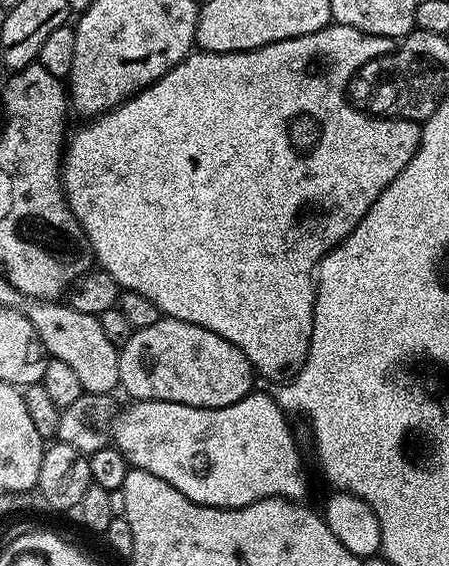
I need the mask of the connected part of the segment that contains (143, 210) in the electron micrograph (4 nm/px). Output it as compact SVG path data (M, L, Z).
M331 22L323 30L315 30L315 34L287 38L283 42L246 52L197 50L163 74L163 78L142 92L136 92L130 100L123 101L118 108L85 122L74 136L72 133L68 137L61 161L61 185L65 187L65 200L89 240L100 271L111 274L124 291L151 298L151 302L159 306L162 317L191 322L219 334L219 338L227 338L227 342L243 350L258 377L266 376L276 382L292 380L295 374L299 374L311 342L313 303L317 297L317 265L335 245L341 244L343 238L355 230L355 226L359 226L363 214L371 210L379 194L383 194L383 190L399 178L407 162L411 162L421 141L422 125L418 121L361 113L345 101L345 87L349 79L364 64L388 57L394 47L390 37L363 34L363 30Z

